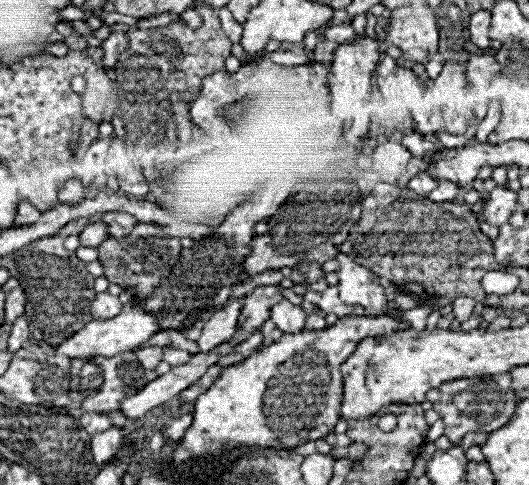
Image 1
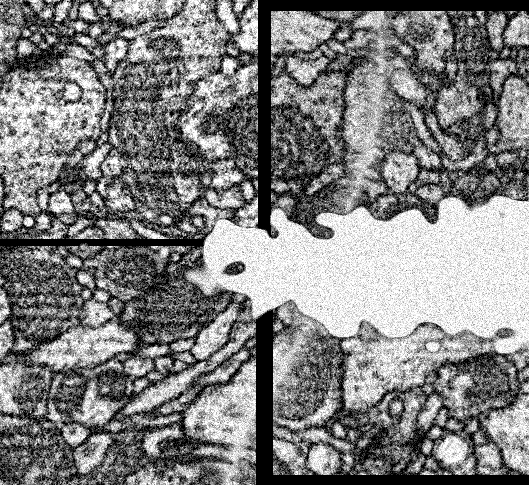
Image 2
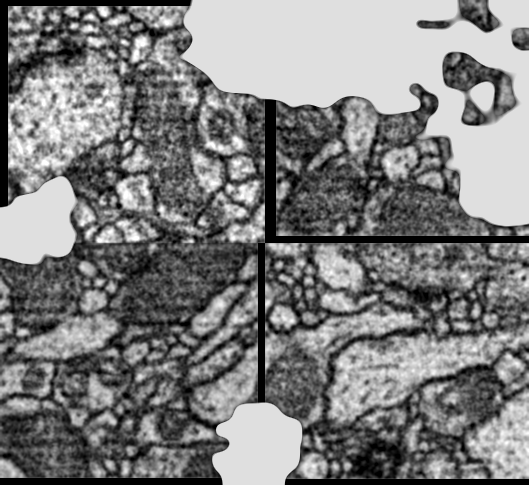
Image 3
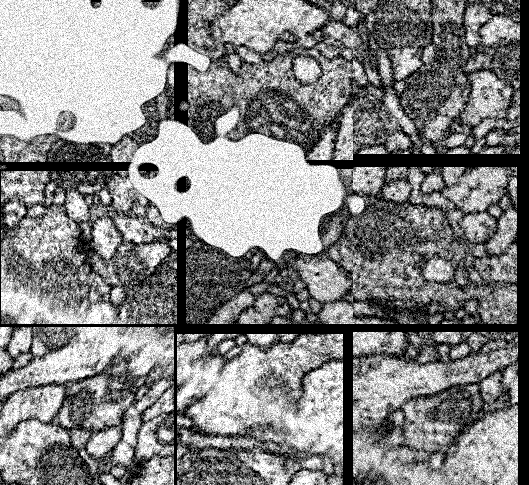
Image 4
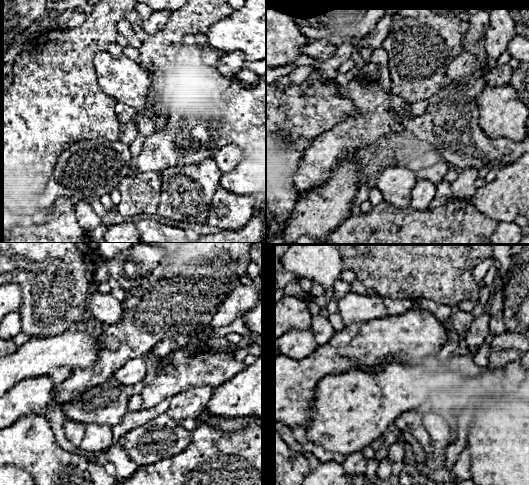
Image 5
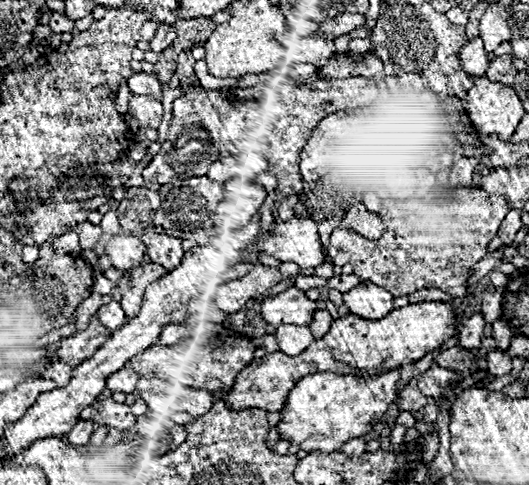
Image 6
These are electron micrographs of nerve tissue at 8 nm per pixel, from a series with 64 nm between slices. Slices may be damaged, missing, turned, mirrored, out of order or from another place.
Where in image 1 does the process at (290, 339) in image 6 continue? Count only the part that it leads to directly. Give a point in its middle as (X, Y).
(289, 318)

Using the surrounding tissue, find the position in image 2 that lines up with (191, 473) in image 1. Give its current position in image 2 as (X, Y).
(175, 481)

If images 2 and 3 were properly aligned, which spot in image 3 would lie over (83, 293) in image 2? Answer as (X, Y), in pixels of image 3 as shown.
(82, 281)

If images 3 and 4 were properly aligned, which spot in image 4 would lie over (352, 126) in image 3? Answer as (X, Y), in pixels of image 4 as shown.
(344, 130)

